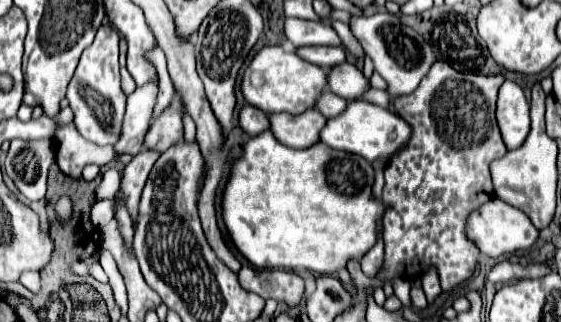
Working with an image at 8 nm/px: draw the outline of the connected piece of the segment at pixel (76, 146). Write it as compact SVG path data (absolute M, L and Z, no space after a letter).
M74 124L56 126L54 130L54 148L56 148L56 164L64 174L70 178L80 178L82 168L86 164L110 164L112 161L120 161L124 165L132 160L132 156L112 154L112 146L98 146L80 136Z

